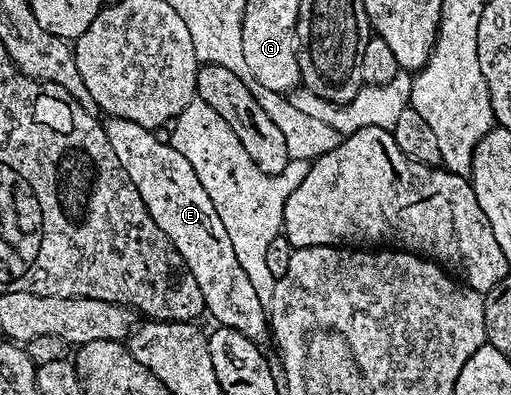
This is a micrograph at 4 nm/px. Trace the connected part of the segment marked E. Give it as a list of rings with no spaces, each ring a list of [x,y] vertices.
[[[112,117],[104,123],[104,132],[110,137],[110,145],[114,145],[114,153],[122,161],[128,176],[138,189],[148,212],[166,237],[186,261],[190,273],[198,281],[204,297],[207,314],[213,315],[219,326],[238,329],[246,337],[264,341],[270,335],[270,315],[266,310],[265,300],[258,297],[258,289],[254,289],[254,281],[246,275],[246,269],[238,261],[238,253],[234,251],[234,241],[230,241],[230,233],[226,233],[226,225],[222,225],[222,217],[218,217],[218,209],[214,209],[214,201],[210,201],[210,193],[198,181],[198,173],[194,173],[194,165],[186,161],[182,153],[173,147],[171,142],[159,139],[155,130],[138,125],[134,121]]]

